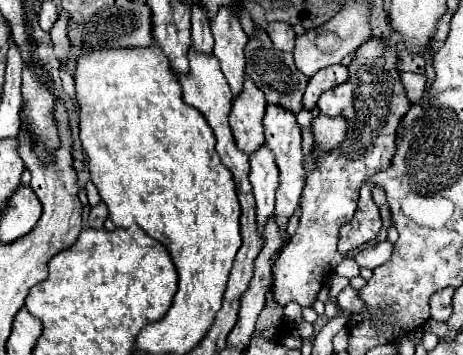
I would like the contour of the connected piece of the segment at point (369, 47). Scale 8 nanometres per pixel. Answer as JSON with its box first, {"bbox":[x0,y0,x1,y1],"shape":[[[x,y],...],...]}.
{"bbox":[272,39,410,307],"shape":[[[384,39],[366,41],[364,45],[358,47],[354,61],[348,65],[350,79],[344,85],[338,85],[336,89],[326,91],[318,99],[318,107],[320,107],[322,113],[326,113],[326,115],[344,115],[344,119],[348,121],[348,137],[340,145],[340,149],[320,157],[316,167],[306,177],[304,193],[302,193],[302,199],[300,199],[300,207],[302,207],[300,225],[296,229],[296,235],[290,237],[290,241],[280,251],[278,259],[274,261],[274,269],[272,269],[272,299],[280,307],[286,307],[286,303],[290,303],[290,301],[296,301],[300,307],[312,307],[314,305],[316,295],[322,289],[326,277],[345,258],[345,255],[336,251],[336,235],[338,235],[338,229],[352,219],[352,213],[356,211],[356,201],[358,201],[360,187],[374,173],[388,169],[390,163],[392,163],[392,157],[396,153],[396,149],[394,149],[396,129],[398,129],[402,117],[406,115],[406,111],[410,109],[410,103],[404,95],[404,85],[402,85],[398,69],[396,69],[396,59],[398,59],[396,49],[386,47]]]}

